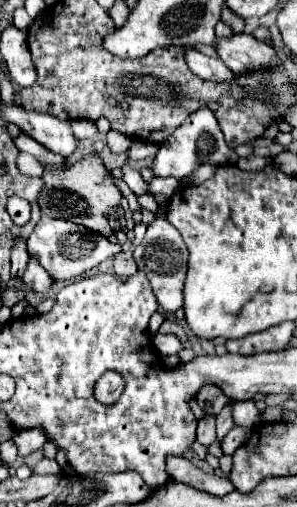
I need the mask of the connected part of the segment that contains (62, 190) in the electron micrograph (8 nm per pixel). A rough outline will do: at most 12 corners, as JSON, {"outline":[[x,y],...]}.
{"outline":[[99,154],[47,168],[39,206],[107,238],[121,204]]}

